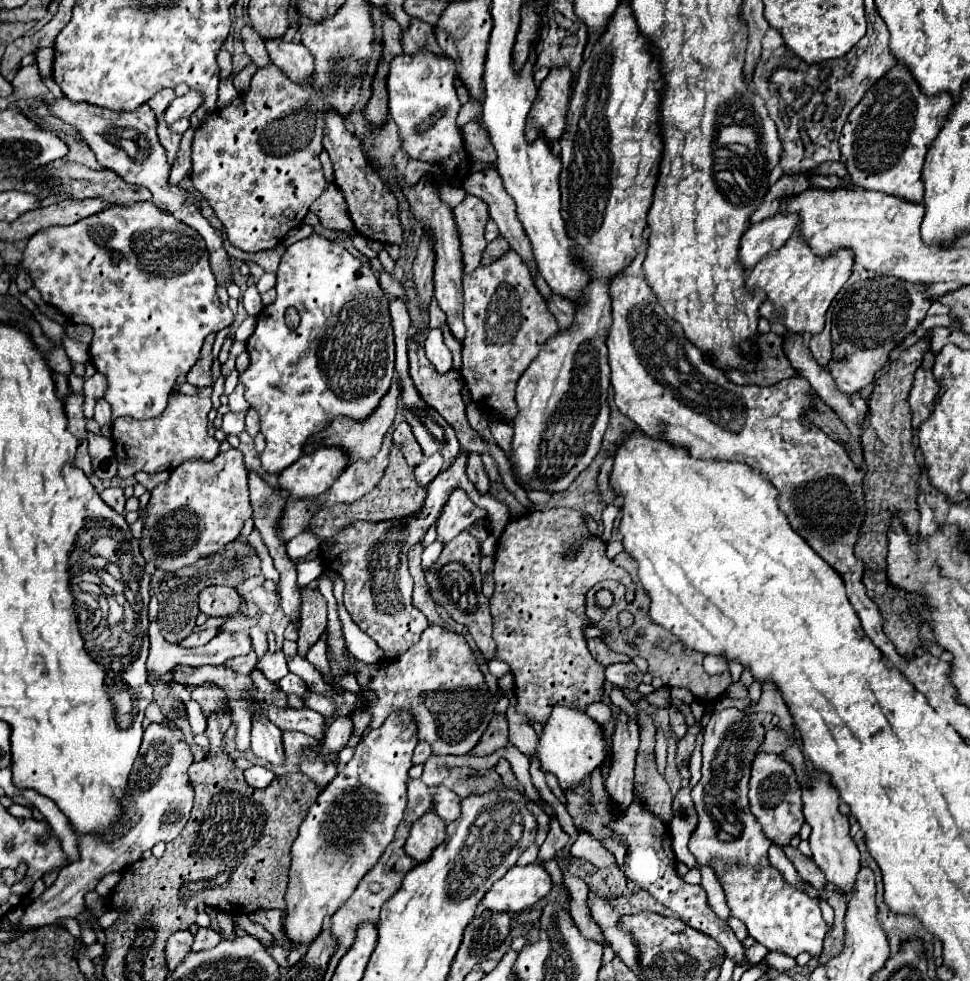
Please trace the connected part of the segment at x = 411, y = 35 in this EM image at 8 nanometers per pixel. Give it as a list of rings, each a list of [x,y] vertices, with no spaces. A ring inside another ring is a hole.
[[[412,18],[412,24],[408,30],[402,32],[402,48],[406,54],[416,54],[422,48],[436,54],[436,56],[444,56],[444,52],[440,50],[436,38],[432,36],[434,26],[428,26],[426,22],[416,22]]]

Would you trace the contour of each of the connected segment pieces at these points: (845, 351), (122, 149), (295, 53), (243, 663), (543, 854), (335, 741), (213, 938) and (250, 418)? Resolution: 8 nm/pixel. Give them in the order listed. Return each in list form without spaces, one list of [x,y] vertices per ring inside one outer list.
[[[878,276],[856,282],[836,298],[832,306],[832,346],[842,348],[840,358],[832,358],[828,372],[834,376],[838,390],[852,394],[872,384],[886,366],[896,346],[924,320],[932,298],[926,296],[926,284],[912,284],[892,276]]]
[[[60,98],[60,100],[50,100],[48,106],[50,106],[50,112],[54,116],[62,118],[64,122],[68,122],[68,124],[72,124],[72,126],[76,126],[80,130],[80,134],[84,136],[90,150],[96,154],[96,160],[98,160],[98,164],[102,168],[108,168],[108,170],[116,172],[128,184],[146,186],[152,192],[152,202],[160,210],[172,212],[172,216],[176,220],[180,220],[186,226],[194,228],[206,240],[206,246],[208,246],[208,252],[210,252],[210,264],[212,264],[212,270],[216,274],[218,284],[228,286],[232,282],[230,256],[222,248],[220,234],[208,224],[206,218],[202,218],[200,210],[186,204],[188,194],[182,188],[168,184],[170,164],[166,162],[166,150],[158,142],[156,116],[154,116],[154,112],[152,112],[152,108],[148,104],[142,104],[134,112],[114,112],[114,110],[96,108],[92,104],[70,102],[68,98]]]
[[[270,38],[266,40],[266,50],[270,54],[270,62],[294,82],[304,82],[312,76],[314,58],[306,48],[302,48],[302,44],[286,42],[282,38]]]
[[[252,650],[250,654],[246,654],[246,656],[240,656],[240,658],[232,658],[232,660],[228,660],[226,662],[226,666],[230,666],[232,670],[236,670],[236,672],[240,672],[240,674],[250,674],[252,672],[252,668],[254,668],[254,664],[256,664],[256,652]]]
[[[554,818],[550,822],[550,832],[548,832],[548,838],[544,840],[544,844],[540,846],[540,852],[538,852],[538,862],[548,862],[552,858],[558,856],[558,852],[564,848],[564,844],[568,842],[568,834],[560,828],[558,820]]]
[[[350,714],[348,716],[338,716],[326,730],[324,744],[322,744],[324,750],[326,750],[324,756],[332,756],[330,760],[336,762],[334,754],[338,754],[346,746],[350,736],[352,736],[352,718],[350,718]]]
[[[200,928],[198,934],[194,936],[194,944],[192,944],[192,950],[210,950],[214,948],[222,938],[212,930],[212,928]]]
[[[250,408],[245,418],[245,431],[253,438],[260,431],[259,415],[254,408]]]

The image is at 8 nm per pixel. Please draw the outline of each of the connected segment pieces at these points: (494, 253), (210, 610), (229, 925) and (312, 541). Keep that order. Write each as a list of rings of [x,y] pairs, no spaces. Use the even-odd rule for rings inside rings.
[[[498,236],[494,242],[490,242],[490,244],[486,246],[484,256],[482,256],[482,264],[484,264],[484,266],[486,266],[486,264],[492,264],[494,260],[502,258],[502,256],[504,256],[508,250],[510,250],[508,242],[506,242],[502,236]]]
[[[208,586],[198,594],[198,606],[206,616],[238,614],[240,596],[228,586]]]
[[[218,914],[218,924],[220,924],[222,932],[224,932],[224,938],[236,938],[236,934],[234,934],[234,922],[232,922],[230,916]]]
[[[302,532],[287,541],[287,553],[291,559],[297,560],[311,553],[322,541],[323,539],[316,535]]]

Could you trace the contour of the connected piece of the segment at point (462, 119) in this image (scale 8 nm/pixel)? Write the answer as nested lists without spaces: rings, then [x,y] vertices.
[[[470,99],[464,106],[461,107],[457,117],[457,125],[462,127],[464,124],[479,119],[481,116],[482,103],[474,102],[474,100]]]

